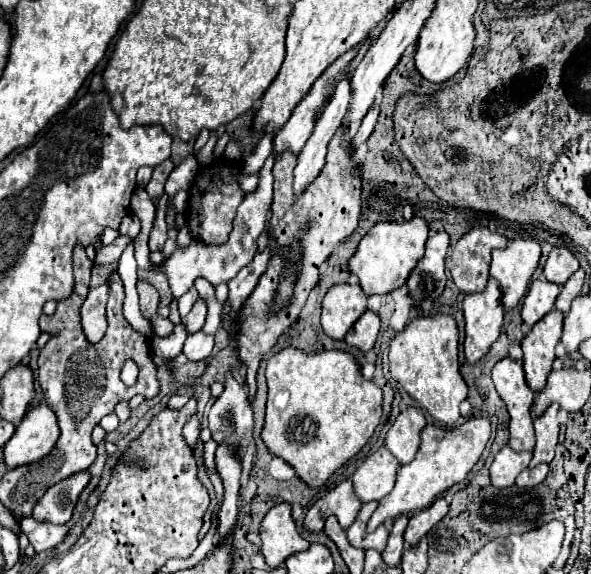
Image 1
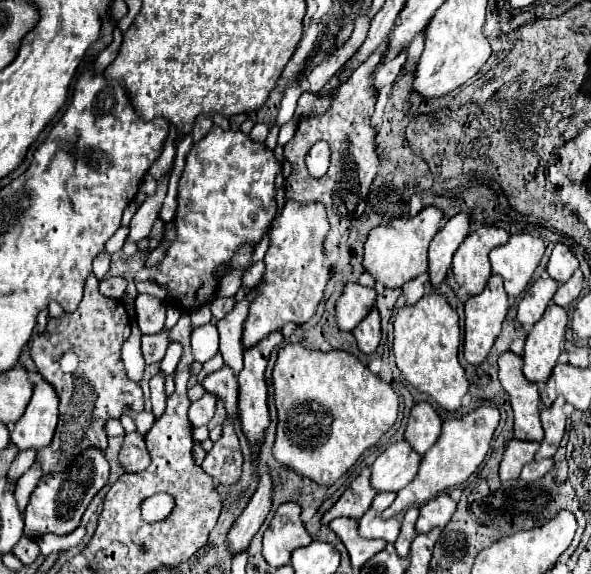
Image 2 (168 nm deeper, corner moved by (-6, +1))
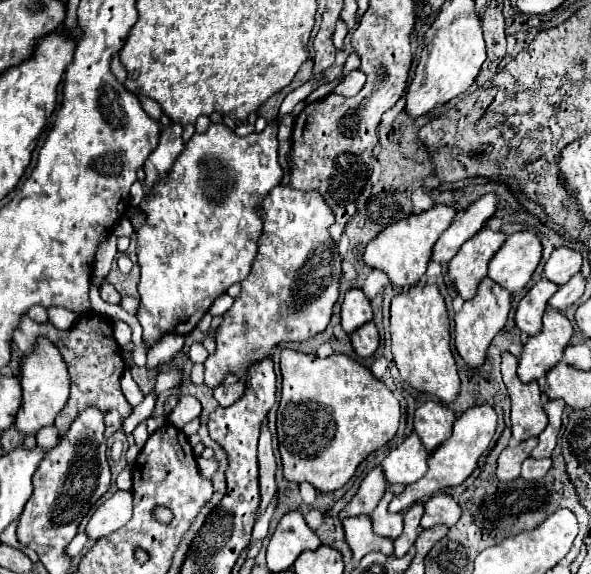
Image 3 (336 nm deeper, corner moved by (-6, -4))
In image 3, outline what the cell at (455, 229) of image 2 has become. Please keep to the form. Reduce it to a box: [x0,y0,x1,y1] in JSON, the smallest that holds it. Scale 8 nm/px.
[432,194,498,264]

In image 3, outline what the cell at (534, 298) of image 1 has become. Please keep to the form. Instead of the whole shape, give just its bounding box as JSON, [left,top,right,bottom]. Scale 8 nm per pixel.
[516,278,558,336]

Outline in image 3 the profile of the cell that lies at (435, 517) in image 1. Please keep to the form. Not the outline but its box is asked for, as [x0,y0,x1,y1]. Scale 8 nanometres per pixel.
[422,494,460,528]

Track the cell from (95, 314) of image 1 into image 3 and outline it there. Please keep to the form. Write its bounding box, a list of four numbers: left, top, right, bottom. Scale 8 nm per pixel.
[100,282,120,304]

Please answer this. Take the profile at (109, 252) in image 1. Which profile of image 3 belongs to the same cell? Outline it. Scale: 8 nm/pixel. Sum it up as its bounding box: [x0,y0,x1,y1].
[144,124,184,190]

